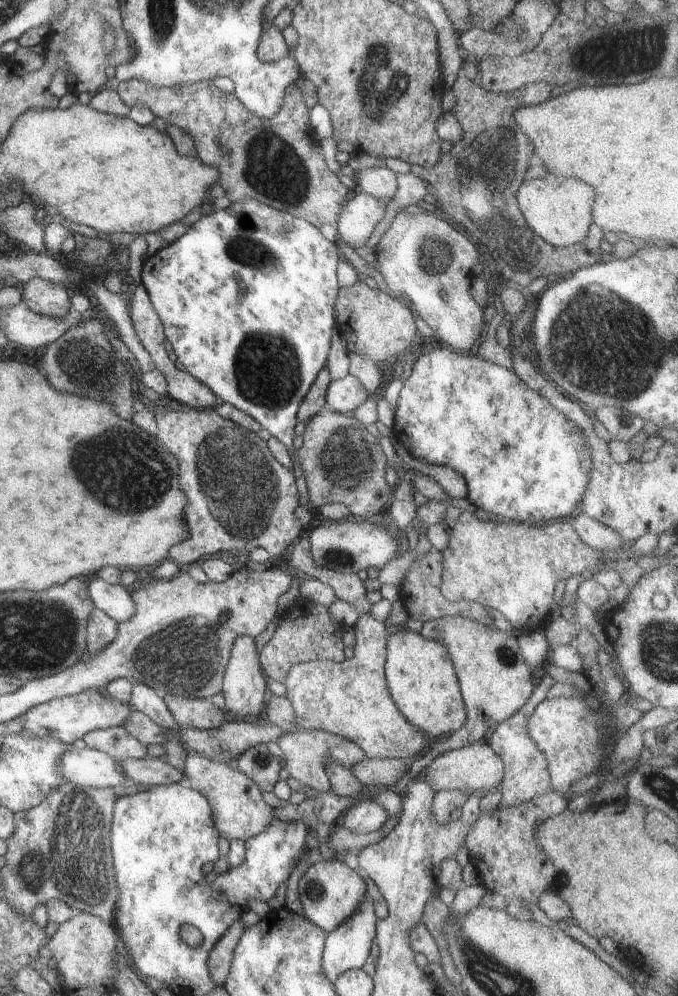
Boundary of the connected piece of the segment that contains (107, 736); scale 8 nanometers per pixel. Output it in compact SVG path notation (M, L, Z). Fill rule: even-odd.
M122 725L87 732L83 740L88 748L102 751L118 762L148 758L146 745L136 740Z

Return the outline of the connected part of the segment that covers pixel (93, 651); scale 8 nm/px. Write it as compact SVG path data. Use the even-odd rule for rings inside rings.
M95 607L87 626L87 649L92 657L103 651L116 638L117 626L118 622Z

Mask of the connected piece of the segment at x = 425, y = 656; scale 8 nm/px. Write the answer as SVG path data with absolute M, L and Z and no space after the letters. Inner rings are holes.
M390 630L385 677L388 692L404 718L435 741L459 731L467 721L467 708L459 680L446 647L414 631Z

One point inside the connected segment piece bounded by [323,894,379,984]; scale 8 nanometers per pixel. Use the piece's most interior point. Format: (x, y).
(347, 947)

